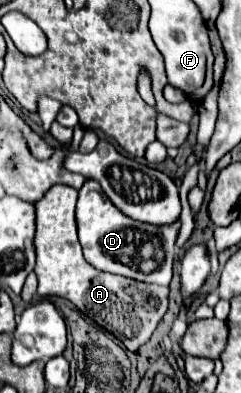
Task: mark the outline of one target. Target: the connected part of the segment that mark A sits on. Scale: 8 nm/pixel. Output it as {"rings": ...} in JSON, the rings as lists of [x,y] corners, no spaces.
{"rings":[[[54,185],[36,203],[36,269],[38,295],[58,295],[72,301],[86,317],[94,319],[106,331],[112,331],[130,351],[144,345],[162,315],[168,309],[168,287],[154,283],[140,283],[128,277],[118,277],[102,271],[94,271],[86,263],[78,235],[76,235],[76,207],[78,191],[68,185]]]}

